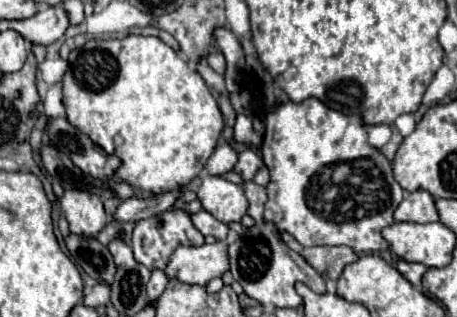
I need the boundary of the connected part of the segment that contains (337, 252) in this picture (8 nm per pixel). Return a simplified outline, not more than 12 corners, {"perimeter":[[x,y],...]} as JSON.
{"perimeter":[[288,233],[282,241],[324,279],[336,281],[358,259],[346,245],[304,247]]}

